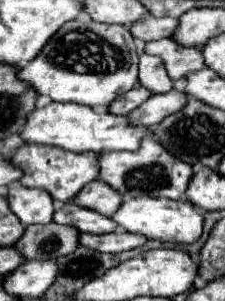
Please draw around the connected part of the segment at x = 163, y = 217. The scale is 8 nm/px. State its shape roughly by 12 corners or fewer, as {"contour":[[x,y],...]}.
{"contour":[[186,199],[124,201],[122,229],[162,243],[194,243],[204,217]]}

